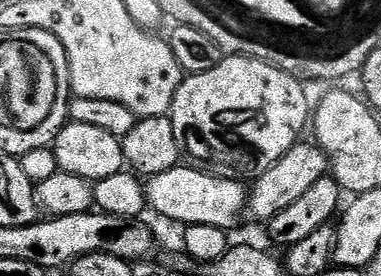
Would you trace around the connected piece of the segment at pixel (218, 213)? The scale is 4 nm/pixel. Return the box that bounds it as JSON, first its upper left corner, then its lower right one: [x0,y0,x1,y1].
[146,166,248,230]

